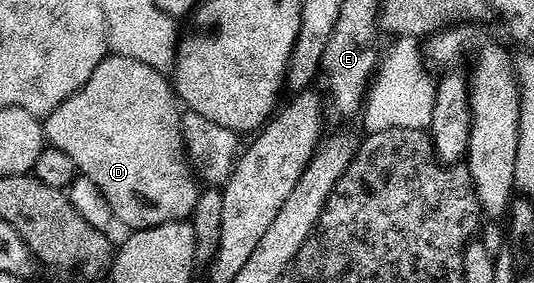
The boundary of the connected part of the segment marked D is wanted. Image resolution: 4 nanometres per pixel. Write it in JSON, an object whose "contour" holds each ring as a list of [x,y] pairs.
{"contour":[[[108,53],[97,65],[97,69],[93,69],[89,81],[85,81],[85,85],[81,85],[81,89],[77,89],[77,93],[73,93],[73,97],[61,101],[61,105],[57,105],[57,109],[50,111],[42,120],[42,125],[46,142],[50,146],[61,149],[61,153],[70,157],[80,176],[87,175],[88,181],[103,194],[108,209],[127,226],[127,229],[138,229],[140,227],[156,227],[162,223],[172,223],[178,219],[186,220],[197,205],[197,197],[201,187],[190,162],[188,162],[187,152],[183,149],[183,130],[179,128],[180,118],[181,107],[177,102],[175,88],[169,82],[166,74],[158,72],[157,69],[151,68],[144,61],[135,60],[133,57]]]}

